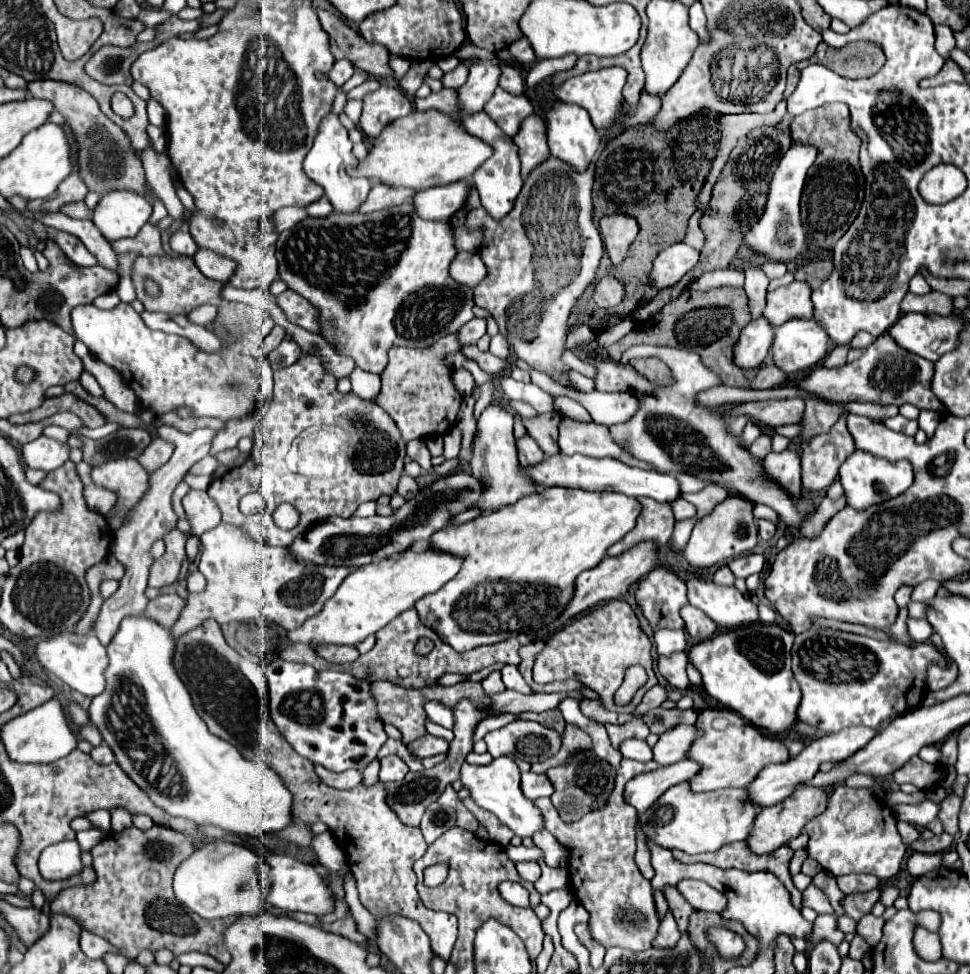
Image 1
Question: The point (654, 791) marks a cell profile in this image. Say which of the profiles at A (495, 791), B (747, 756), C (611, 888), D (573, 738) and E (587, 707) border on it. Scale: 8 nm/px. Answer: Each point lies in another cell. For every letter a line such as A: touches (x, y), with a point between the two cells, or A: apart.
A: apart
B: touches (697, 764)
C: touches (625, 785)
D: apart
E: apart

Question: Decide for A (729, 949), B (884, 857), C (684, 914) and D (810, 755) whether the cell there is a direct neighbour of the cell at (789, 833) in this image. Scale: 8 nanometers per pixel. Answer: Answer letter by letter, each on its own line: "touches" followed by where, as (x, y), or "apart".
A: apart
B: touches (819, 813)
C: apart
D: touches (780, 800)

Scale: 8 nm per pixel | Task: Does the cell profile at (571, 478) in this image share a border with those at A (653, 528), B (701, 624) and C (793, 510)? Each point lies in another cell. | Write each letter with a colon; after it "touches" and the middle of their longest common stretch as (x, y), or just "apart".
A: touches (654, 499)
B: apart
C: touches (665, 472)

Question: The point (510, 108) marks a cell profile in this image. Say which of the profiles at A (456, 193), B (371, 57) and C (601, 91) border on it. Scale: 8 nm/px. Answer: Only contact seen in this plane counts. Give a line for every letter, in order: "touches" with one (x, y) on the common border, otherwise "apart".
A: apart
B: apart
C: apart

